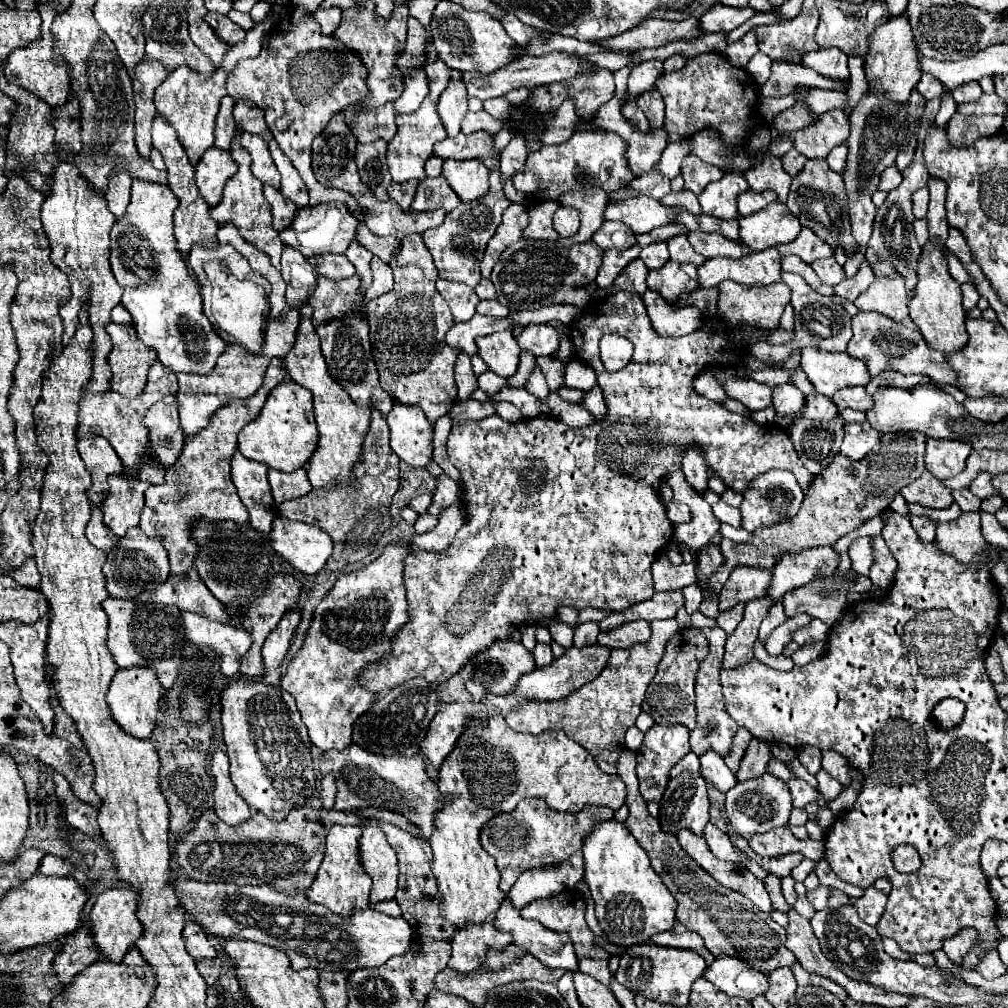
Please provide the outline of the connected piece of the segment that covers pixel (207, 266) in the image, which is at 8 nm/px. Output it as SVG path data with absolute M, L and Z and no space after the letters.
M196 245L188 255L188 267L200 281L204 315L210 319L216 333L226 343L242 345L250 353L258 355L266 323L270 319L270 283L262 279L256 271L252 271L248 261L232 245L224 245L218 249Z

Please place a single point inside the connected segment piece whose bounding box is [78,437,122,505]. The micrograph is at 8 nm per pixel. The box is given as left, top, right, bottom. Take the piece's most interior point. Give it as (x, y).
(101, 461)

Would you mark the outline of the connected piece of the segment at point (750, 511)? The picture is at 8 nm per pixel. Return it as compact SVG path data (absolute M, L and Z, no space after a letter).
M770 469L762 475L756 475L750 485L746 485L746 489L742 491L742 503L740 503L740 513L742 513L742 529L746 531L754 531L760 527L770 527L778 521L790 519L798 513L800 505L802 505L804 493L802 487L798 485L796 477L792 471L780 471L780 469Z

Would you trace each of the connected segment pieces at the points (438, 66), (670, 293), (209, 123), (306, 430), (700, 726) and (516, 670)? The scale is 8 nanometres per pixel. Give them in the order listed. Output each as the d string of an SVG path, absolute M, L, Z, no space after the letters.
M438 59L436 63L428 63L424 67L426 77L428 77L428 95L424 97L422 105L418 111L410 113L410 115L396 115L396 125L398 131L394 135L394 139L388 143L388 153L386 153L386 161L388 161L388 169L394 181L410 181L410 179L426 179L424 175L424 163L428 157L432 157L432 147L434 143L446 139L446 129L442 127L442 121L438 117L436 105L438 105L438 97L442 95L442 91L446 89L448 81L450 81L450 69L446 65L442 65L442 59Z
M668 261L662 269L648 273L648 289L660 293L670 305L674 305L682 295L702 289L696 271L696 265Z
M178 67L174 73L166 77L166 81L156 89L154 105L156 105L156 117L164 117L174 131L178 133L178 141L182 143L188 159L192 165L196 165L206 149L214 145L214 127L216 127L216 115L220 109L220 99L227 95L226 80L228 73L218 68L211 76L203 81L200 73L194 73L192 69Z
M282 381L266 399L260 415L248 423L238 437L238 449L246 459L260 461L278 471L296 471L304 467L318 447L318 429L314 421L312 393L294 381Z
M702 627L700 633L708 641L708 655L700 661L698 673L696 673L696 729L690 733L690 745L696 755L706 753L706 749L714 749L716 753L728 753L732 745L732 737L738 729L736 721L726 713L724 709L724 697L722 697L722 685L720 685L720 665L724 657L724 643L726 633L718 627Z
M498 639L494 641L494 645L488 647L488 651L480 651L476 653L460 671L458 675L462 677L468 693L478 699L484 697L486 693L494 693L494 695L506 695L510 693L510 689L514 689L514 685L518 683L518 677L534 671L534 659L532 653L522 645L522 643L514 643L510 639Z

